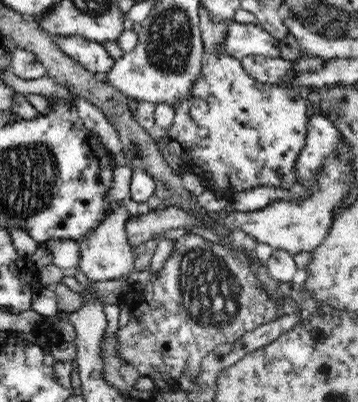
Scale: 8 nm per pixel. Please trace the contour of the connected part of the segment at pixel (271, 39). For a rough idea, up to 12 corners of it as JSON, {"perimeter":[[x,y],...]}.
{"perimeter":[[230,22],[216,50],[239,60],[281,57],[280,41],[260,25]]}

